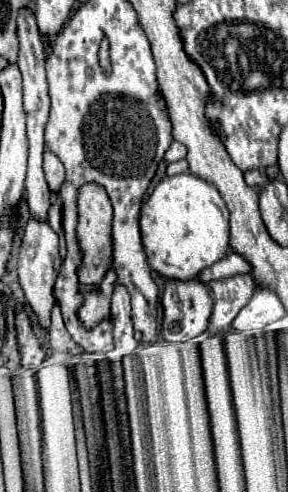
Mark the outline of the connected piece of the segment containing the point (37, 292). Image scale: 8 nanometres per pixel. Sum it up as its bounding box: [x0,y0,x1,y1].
[19,217,61,327]

